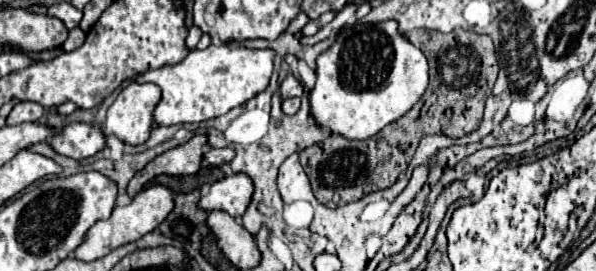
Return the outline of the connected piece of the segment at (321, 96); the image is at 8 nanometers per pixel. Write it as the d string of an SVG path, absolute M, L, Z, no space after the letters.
M395 21L357 23L351 29L339 31L335 43L317 57L317 83L309 93L311 115L321 127L329 127L333 133L339 133L347 139L369 139L385 125L405 115L421 99L429 83L427 71L427 57L397 31Z

